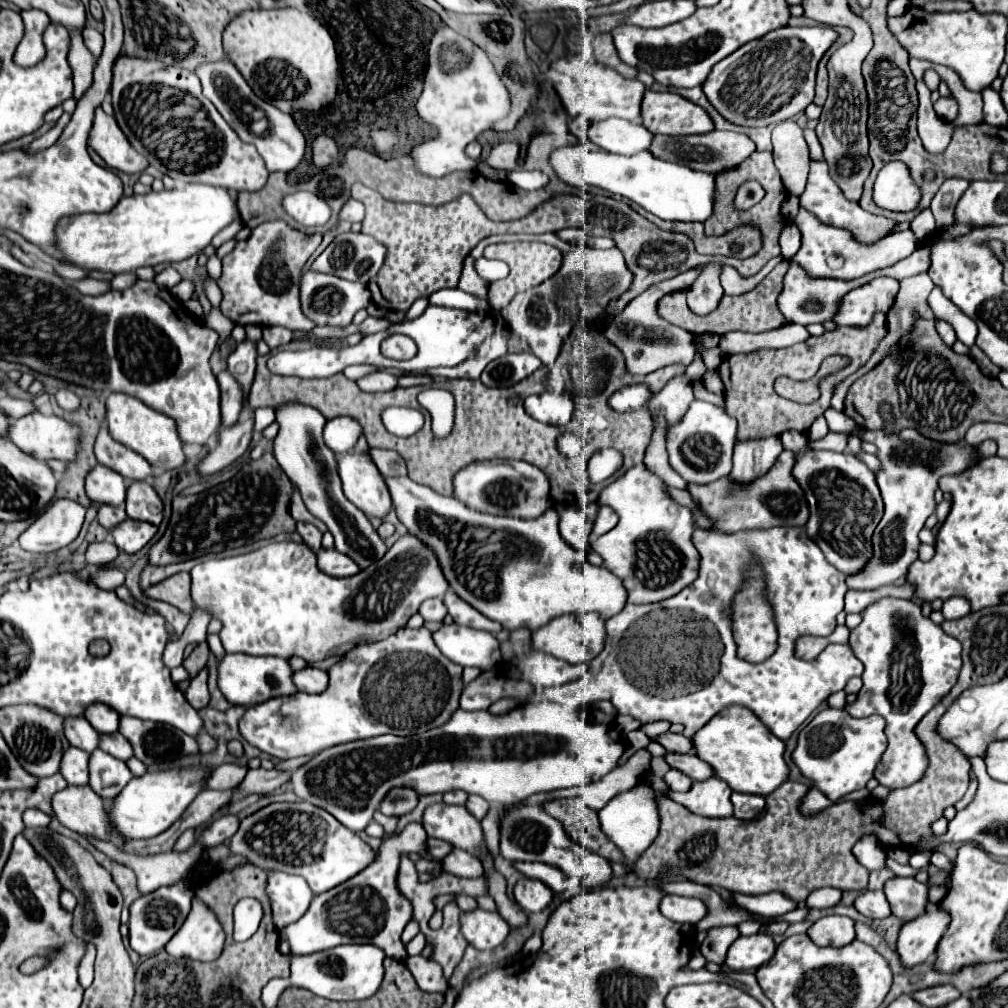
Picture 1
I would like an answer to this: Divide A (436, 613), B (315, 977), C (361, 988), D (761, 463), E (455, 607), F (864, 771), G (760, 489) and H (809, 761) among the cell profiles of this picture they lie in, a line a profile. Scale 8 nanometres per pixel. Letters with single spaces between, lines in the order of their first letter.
A
B C
D
E
F H
G

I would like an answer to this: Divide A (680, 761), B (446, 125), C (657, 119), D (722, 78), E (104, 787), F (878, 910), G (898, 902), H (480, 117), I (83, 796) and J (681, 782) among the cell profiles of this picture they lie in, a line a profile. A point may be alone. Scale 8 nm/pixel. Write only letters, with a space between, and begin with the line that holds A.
A
B H
C
D
E
F
G
I
J

